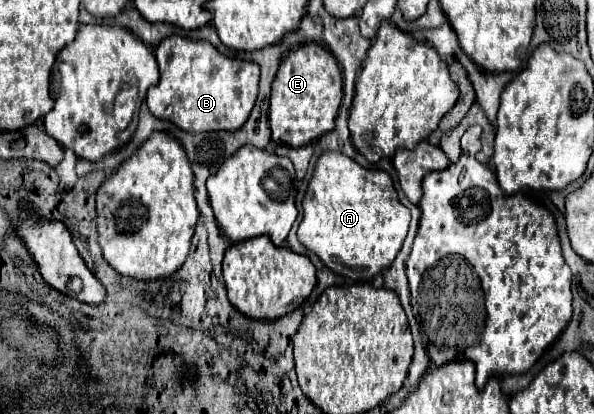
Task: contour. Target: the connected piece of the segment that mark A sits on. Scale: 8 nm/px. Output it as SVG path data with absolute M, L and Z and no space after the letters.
M324 151L302 199L304 217L298 241L316 253L328 269L354 281L368 281L388 269L402 249L410 225L410 211L398 201L386 171L364 169L342 151Z

